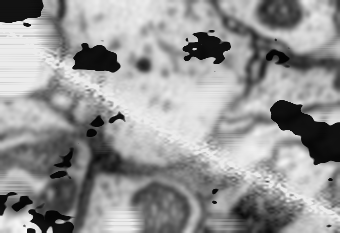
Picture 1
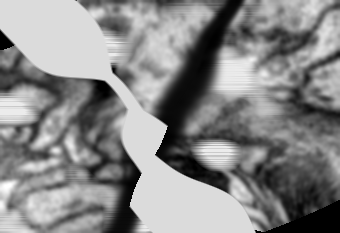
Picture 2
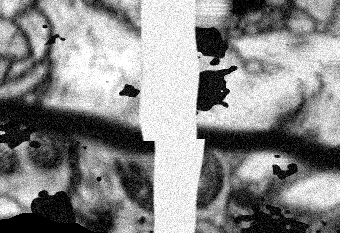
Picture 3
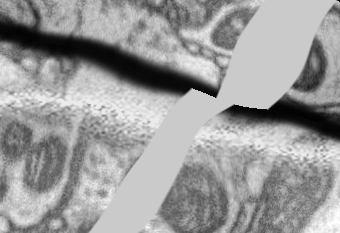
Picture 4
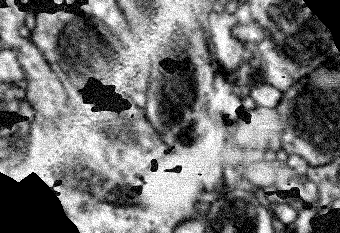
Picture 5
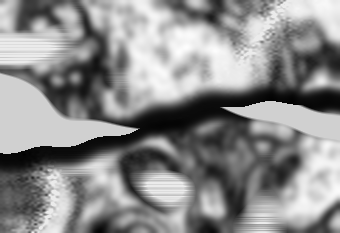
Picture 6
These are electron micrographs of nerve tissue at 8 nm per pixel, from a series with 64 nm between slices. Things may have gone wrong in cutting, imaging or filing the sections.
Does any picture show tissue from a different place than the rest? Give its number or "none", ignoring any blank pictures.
5

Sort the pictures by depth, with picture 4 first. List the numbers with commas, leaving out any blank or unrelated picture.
4, 1, 3, 6, 2

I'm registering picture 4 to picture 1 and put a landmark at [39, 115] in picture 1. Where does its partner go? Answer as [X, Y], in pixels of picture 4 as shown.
[15, 73]

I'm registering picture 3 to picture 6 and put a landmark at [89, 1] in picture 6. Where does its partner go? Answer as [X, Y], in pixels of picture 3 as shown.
[61, 18]

